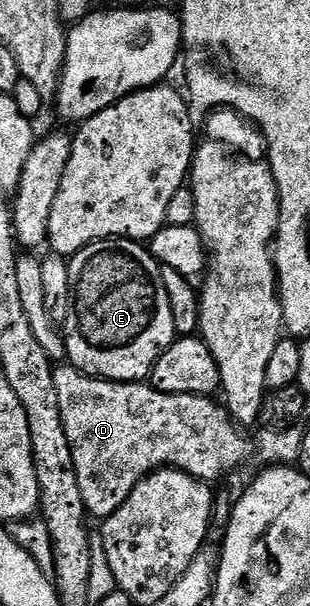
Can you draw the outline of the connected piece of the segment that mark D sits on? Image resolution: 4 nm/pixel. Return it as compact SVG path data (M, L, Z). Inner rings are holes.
M71 366L63 367L57 367L52 377L58 390L58 406L62 410L66 438L74 454L78 490L82 490L82 502L89 517L112 516L114 510L118 510L122 502L130 498L134 486L160 468L177 468L180 472L189 472L198 480L212 482L223 470L224 464L228 468L236 468L248 454L250 456L250 440L243 436L245 433L231 419L224 418L221 424L208 420L216 412L209 397L160 392L148 382L122 384L118 380L86 376Z

